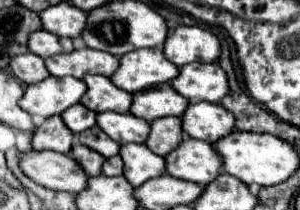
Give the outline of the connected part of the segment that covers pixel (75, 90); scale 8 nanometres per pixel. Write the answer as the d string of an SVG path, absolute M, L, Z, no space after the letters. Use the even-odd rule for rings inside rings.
M46 78L42 82L30 84L20 98L20 106L28 114L38 114L50 118L62 114L72 104L80 102L80 96L86 92L86 84L78 78Z

